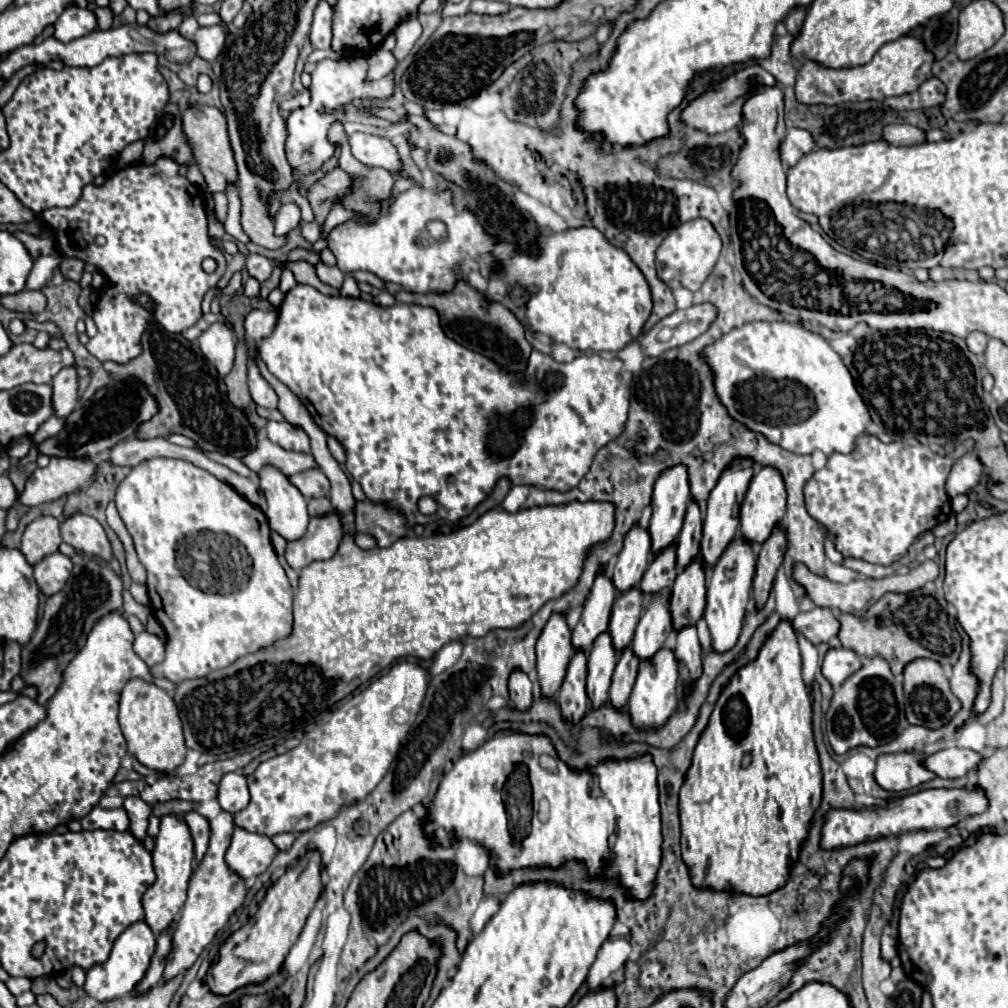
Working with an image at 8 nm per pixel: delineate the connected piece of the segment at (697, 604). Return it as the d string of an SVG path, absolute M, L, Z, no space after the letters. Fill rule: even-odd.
M697 556L687 568L679 570L671 590L671 614L675 630L695 624L705 610L705 568Z

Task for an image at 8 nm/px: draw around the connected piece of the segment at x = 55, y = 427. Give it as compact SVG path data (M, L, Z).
M51 416L51 420L47 420L47 422L43 422L43 424L39 426L39 432L35 432L35 436L33 436L31 440L33 440L35 444L39 444L39 442L47 440L49 436L55 436L63 426L65 426L63 418L55 418L55 416Z

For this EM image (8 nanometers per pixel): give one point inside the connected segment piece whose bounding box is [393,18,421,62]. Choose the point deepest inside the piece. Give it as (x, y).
(408, 33)

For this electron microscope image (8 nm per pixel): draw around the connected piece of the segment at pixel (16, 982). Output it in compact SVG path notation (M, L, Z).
M9 978L5 984L7 984L7 988L9 988L15 996L19 996L21 992L27 992L27 990L31 988L31 980L29 980L29 978Z

